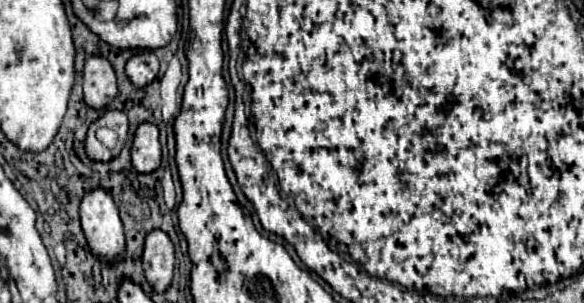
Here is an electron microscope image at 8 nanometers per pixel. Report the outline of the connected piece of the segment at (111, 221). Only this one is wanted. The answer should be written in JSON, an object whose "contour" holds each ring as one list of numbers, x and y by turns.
{"contour":[[90,191,80,203,80,221,94,257,112,263,126,249,124,227,112,197,102,191]]}

